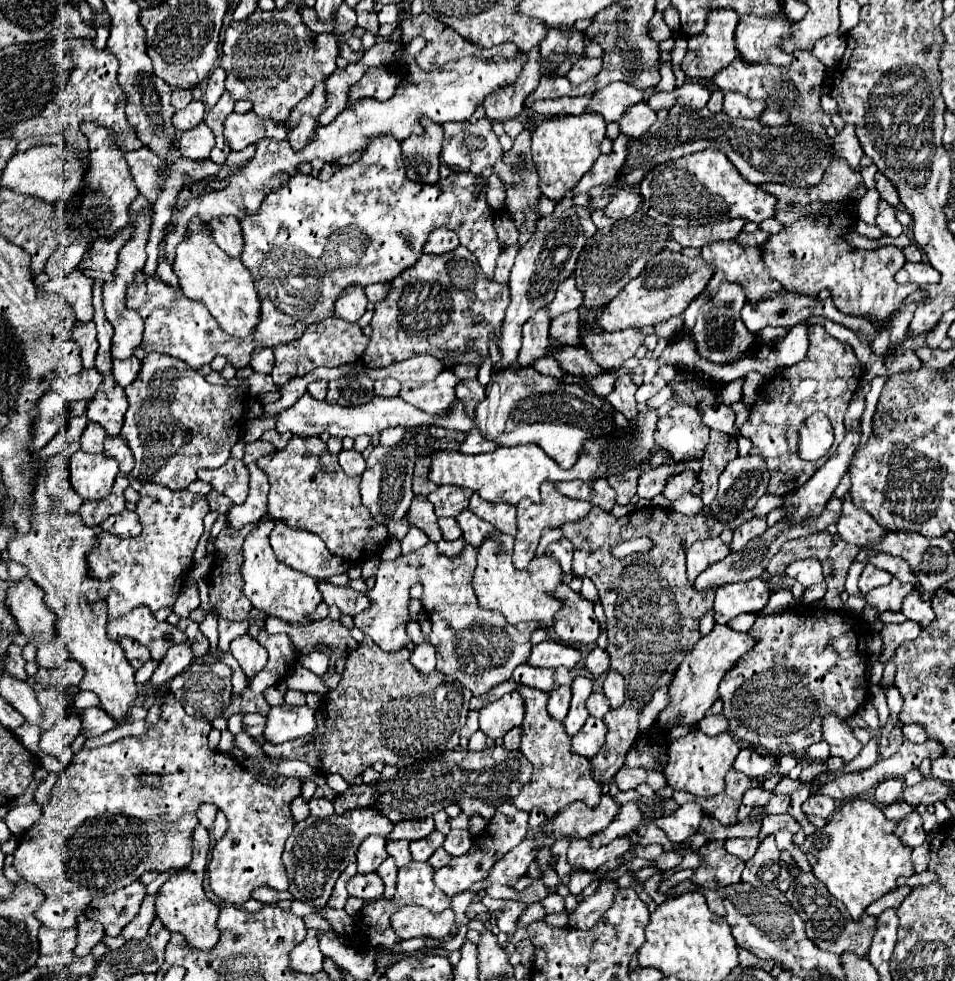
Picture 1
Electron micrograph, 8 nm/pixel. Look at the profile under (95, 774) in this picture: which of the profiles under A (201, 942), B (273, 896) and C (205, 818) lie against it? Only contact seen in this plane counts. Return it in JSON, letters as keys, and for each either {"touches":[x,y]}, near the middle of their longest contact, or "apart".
{"A":{"touches":[191,845]},"B":{"touches":[268,887]},"C":{"touches":[200,805]}}

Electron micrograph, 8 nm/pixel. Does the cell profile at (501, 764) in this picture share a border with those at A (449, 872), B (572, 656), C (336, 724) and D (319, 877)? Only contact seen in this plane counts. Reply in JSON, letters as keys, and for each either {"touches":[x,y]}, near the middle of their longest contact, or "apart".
{"A":{"touches":[496,809]},"B":"apart","C":{"touches":[410,764]},"D":{"touches":[368,807]}}

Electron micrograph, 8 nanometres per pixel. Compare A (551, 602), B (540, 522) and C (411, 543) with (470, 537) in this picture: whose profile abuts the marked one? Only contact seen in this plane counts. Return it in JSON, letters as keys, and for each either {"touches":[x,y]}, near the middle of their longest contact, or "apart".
{"A":{"touches":[486,538]},"B":"apart","C":"apart"}

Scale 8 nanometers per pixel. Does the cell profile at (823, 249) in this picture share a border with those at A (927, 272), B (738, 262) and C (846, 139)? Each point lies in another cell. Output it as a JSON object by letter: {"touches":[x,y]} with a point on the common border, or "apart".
{"A":{"touches":[901,283]},"B":{"touches":[769,270]},"C":{"touches":[847,162]}}

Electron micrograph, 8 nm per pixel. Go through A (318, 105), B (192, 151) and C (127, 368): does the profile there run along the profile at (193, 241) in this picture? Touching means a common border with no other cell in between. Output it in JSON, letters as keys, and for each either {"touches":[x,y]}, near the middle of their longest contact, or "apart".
{"A":"apart","B":"apart","C":"apart"}

